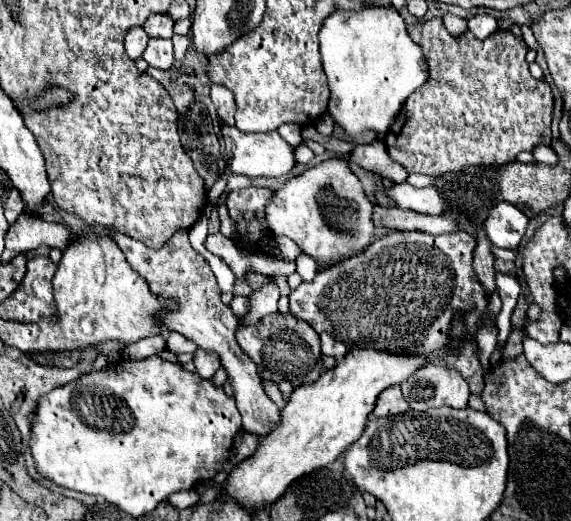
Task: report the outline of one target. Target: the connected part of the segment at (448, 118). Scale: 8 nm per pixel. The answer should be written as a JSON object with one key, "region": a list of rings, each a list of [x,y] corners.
{"region":[[[440,17],[412,23],[408,25],[408,33],[426,53],[430,79],[408,97],[404,109],[398,113],[386,135],[386,149],[392,161],[402,163],[408,173],[444,175],[466,169],[468,165],[504,165],[514,161],[522,151],[532,151],[536,145],[552,143],[550,121],[554,97],[546,81],[536,81],[530,75],[524,59],[528,53],[524,39],[502,29],[482,41],[472,37],[470,31],[460,37],[452,37]]]}

